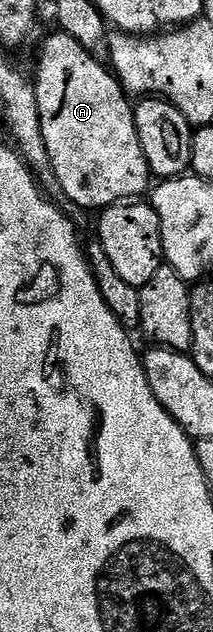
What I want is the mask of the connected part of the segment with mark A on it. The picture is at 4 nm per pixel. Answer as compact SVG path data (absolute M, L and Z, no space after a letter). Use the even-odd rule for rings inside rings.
M55 33L42 43L42 52L38 55L38 76L33 76L32 82L40 109L40 129L44 133L44 145L50 158L48 167L51 172L54 170L59 189L76 206L97 209L145 196L142 194L146 186L148 191L152 183L150 166L140 145L134 107L117 78L103 64L97 63L80 41Z

